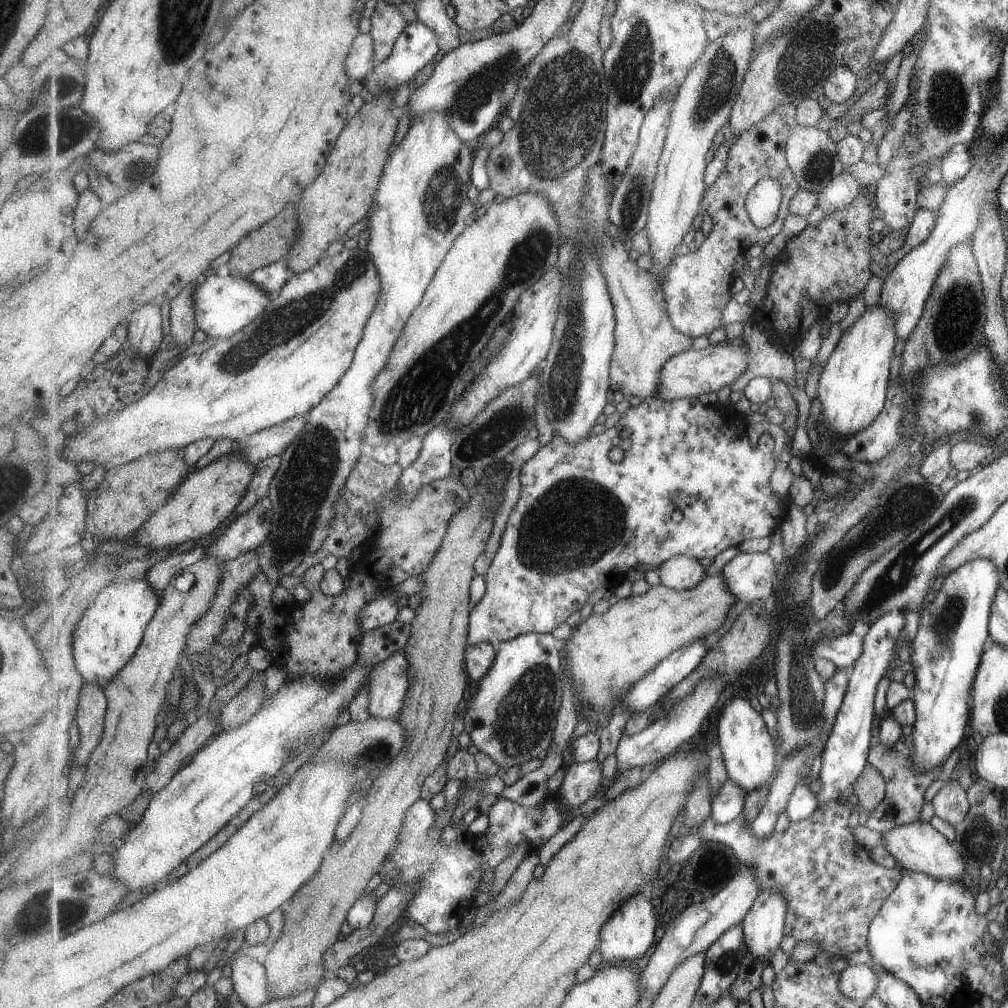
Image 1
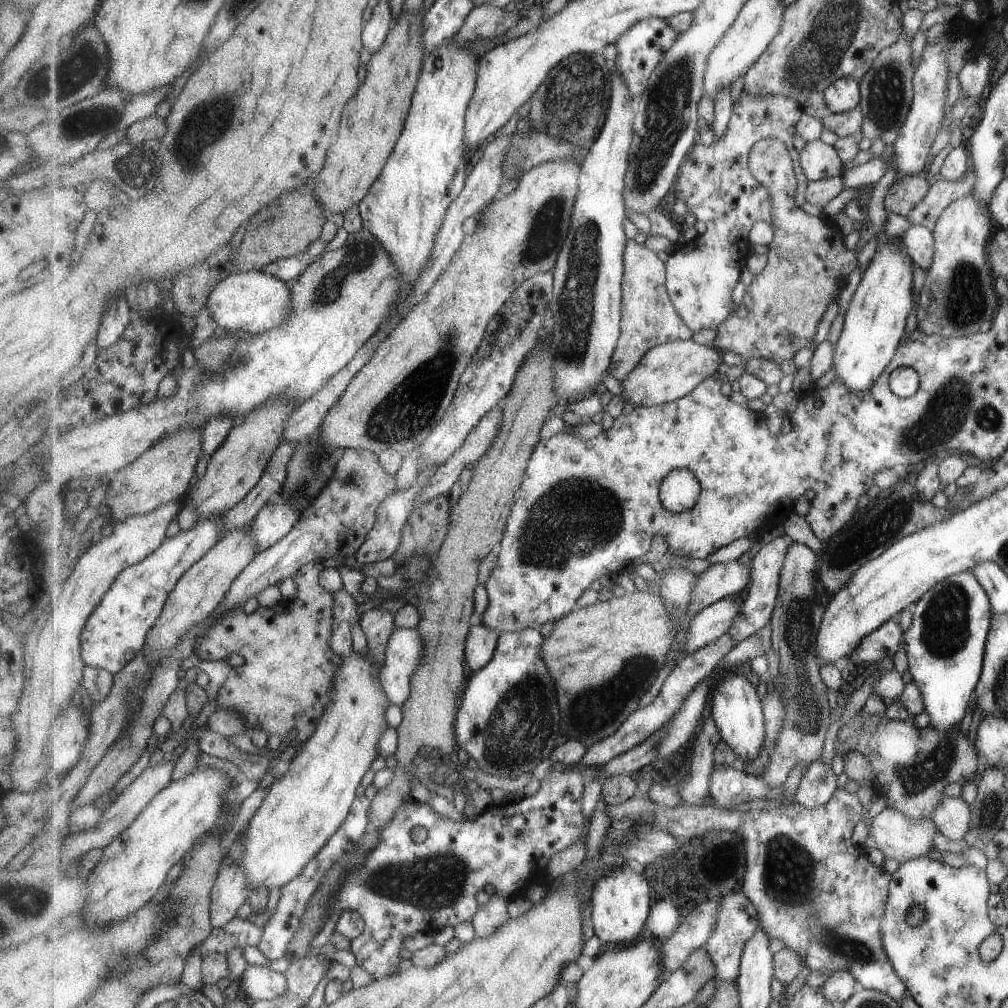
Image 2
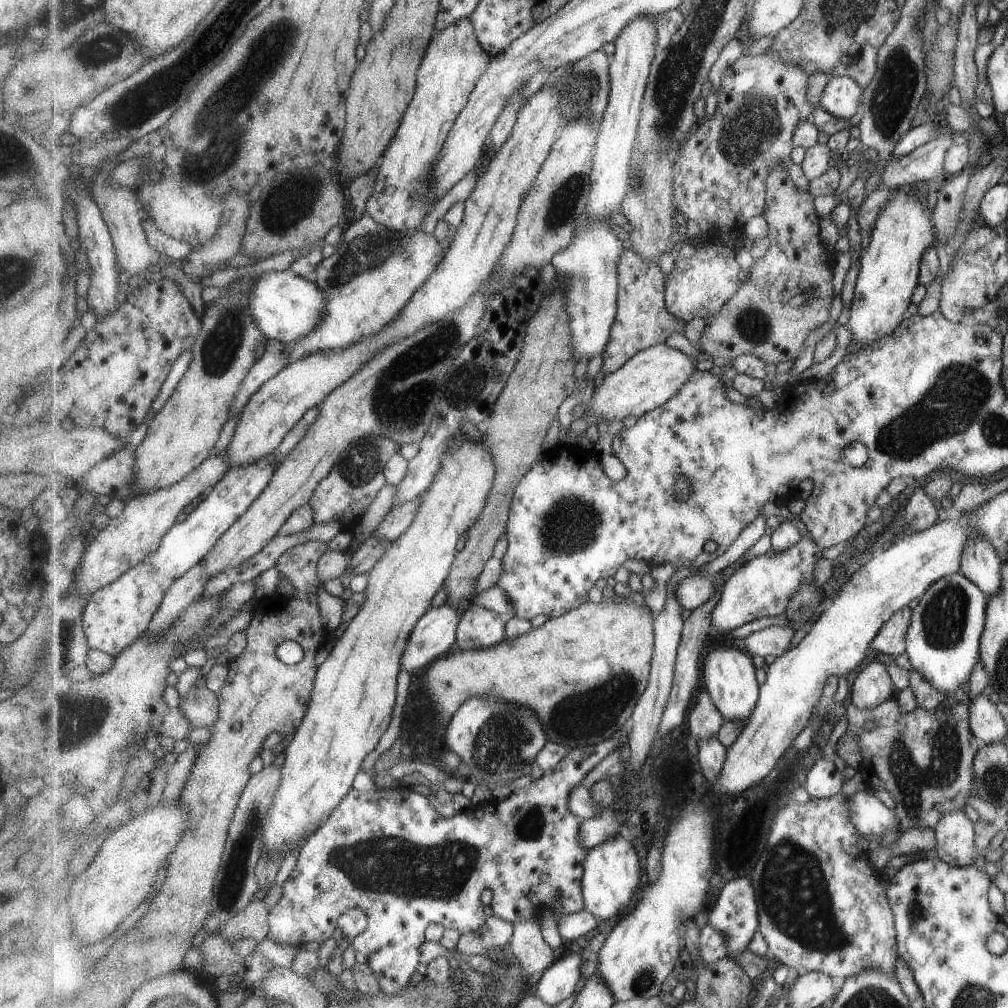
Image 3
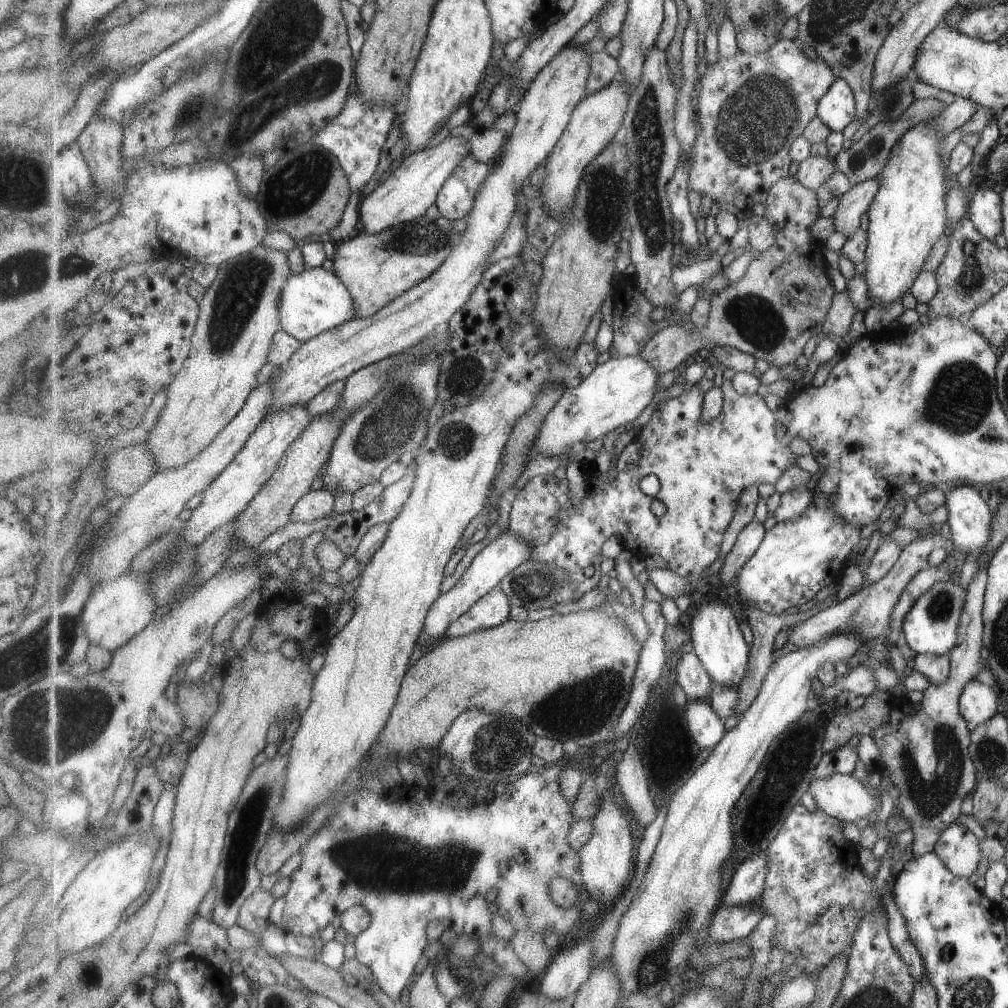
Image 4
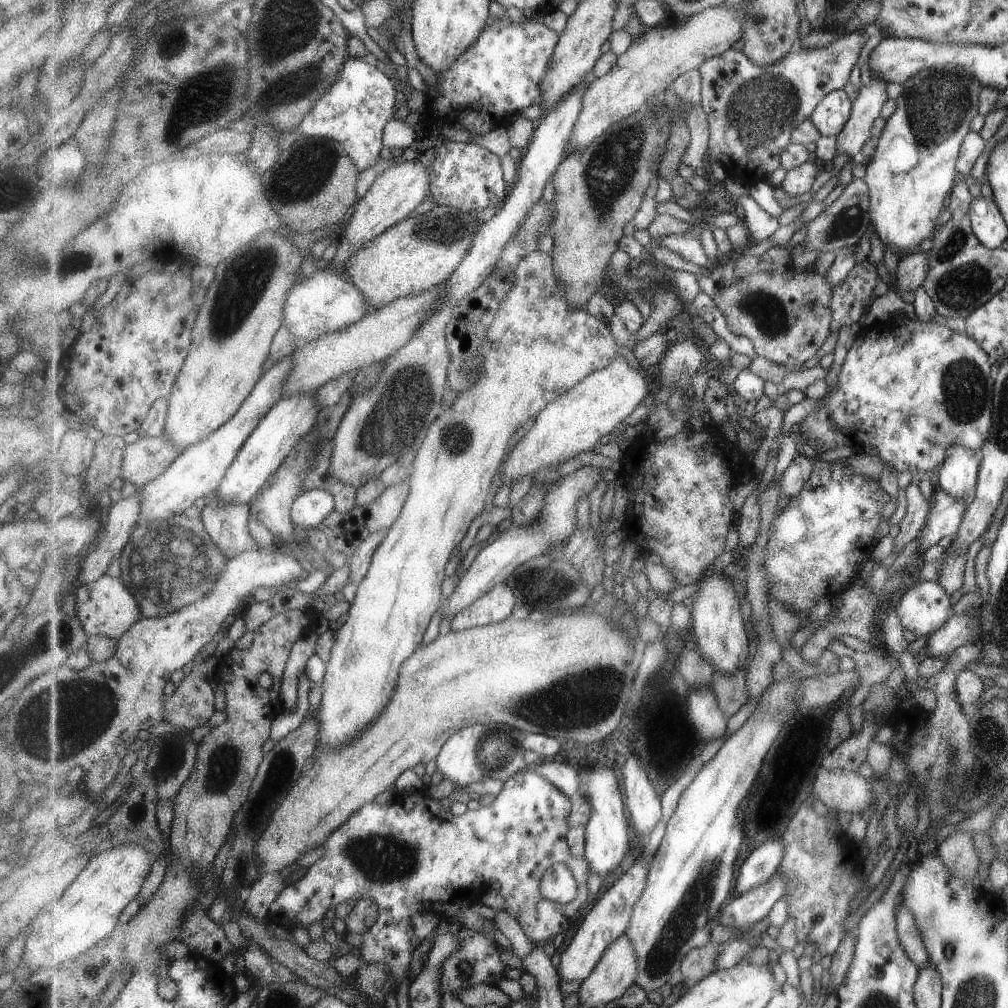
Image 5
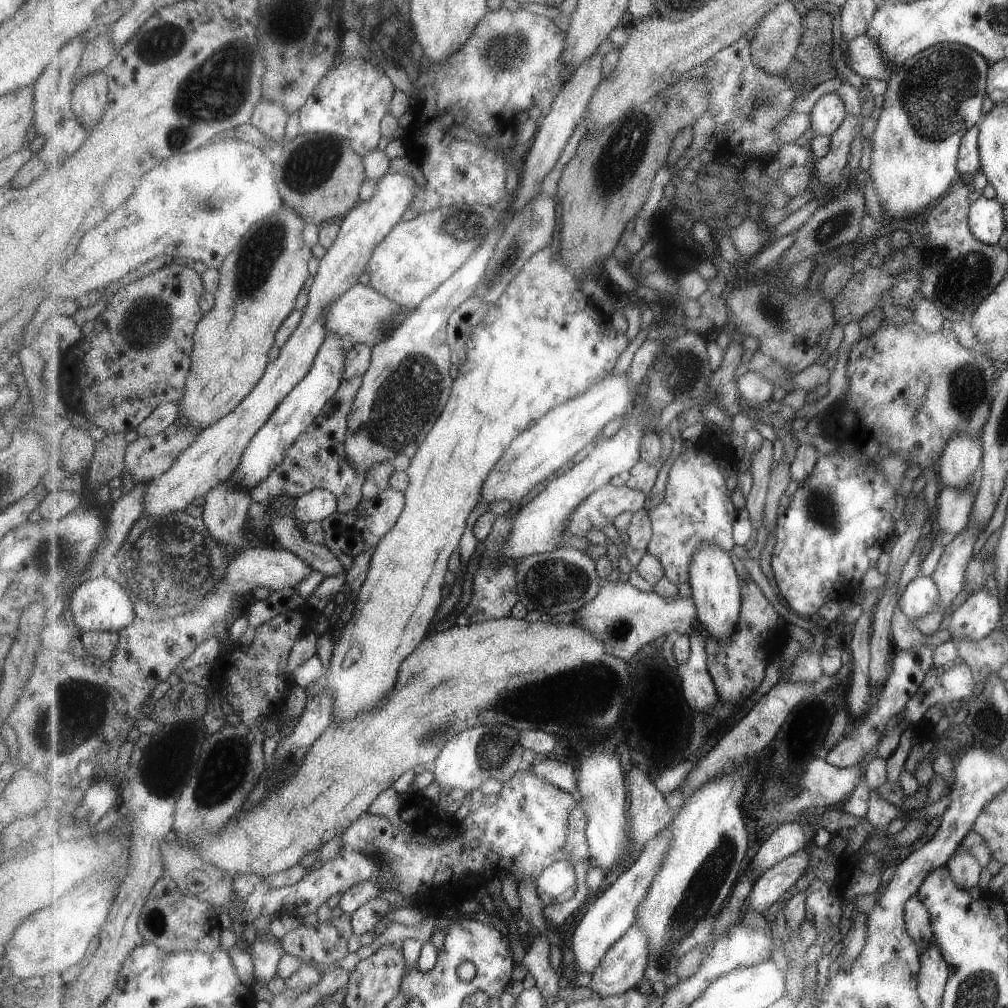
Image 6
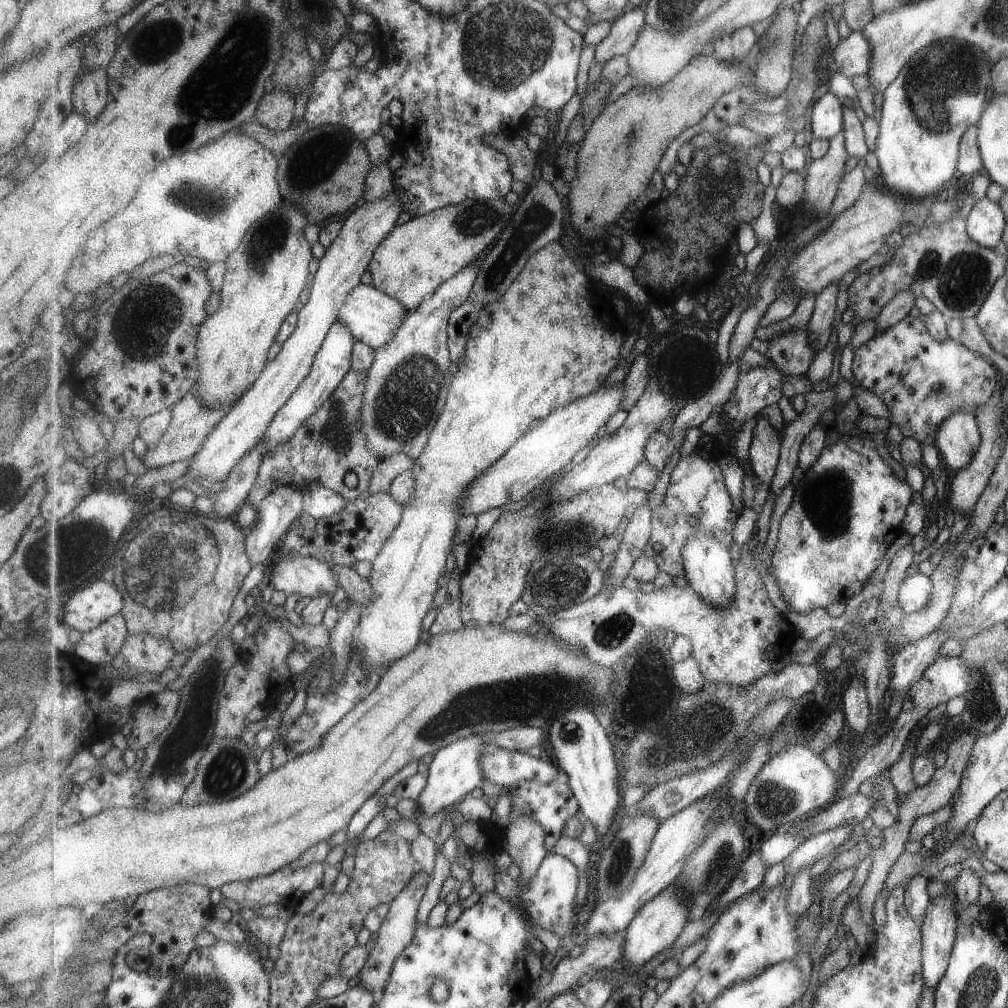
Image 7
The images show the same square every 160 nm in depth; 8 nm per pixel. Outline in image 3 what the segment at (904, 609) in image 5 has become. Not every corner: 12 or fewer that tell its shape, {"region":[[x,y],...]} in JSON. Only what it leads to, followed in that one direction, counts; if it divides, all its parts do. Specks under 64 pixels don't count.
{"region":[[954,573],[918,599],[911,668],[949,698],[980,658],[989,595]]}

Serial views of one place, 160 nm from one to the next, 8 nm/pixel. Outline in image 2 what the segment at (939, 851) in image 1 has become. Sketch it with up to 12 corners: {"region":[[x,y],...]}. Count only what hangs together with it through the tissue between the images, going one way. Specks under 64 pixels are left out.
{"region":[[885,807],[868,820],[884,858],[902,862],[935,850],[932,820]]}

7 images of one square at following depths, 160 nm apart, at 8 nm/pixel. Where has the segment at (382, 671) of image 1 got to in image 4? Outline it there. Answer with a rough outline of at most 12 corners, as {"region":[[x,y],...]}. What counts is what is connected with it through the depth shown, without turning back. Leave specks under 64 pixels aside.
{"region":[[510,529],[480,551],[433,604],[425,636],[453,622],[531,558]]}

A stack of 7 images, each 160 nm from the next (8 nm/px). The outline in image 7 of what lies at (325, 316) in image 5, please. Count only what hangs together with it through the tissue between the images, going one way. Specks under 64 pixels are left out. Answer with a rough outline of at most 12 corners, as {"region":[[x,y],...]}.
{"region":[[361,284],[340,309],[356,342],[377,350],[400,334],[411,310]]}

